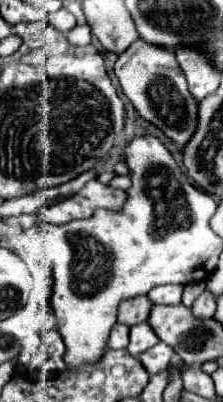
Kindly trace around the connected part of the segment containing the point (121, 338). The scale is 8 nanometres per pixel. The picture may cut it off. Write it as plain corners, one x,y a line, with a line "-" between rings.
116,323
114,329
112,329
112,333
110,333
108,347
110,347
110,349
126,349
126,347
128,347
128,331
130,331
128,325

